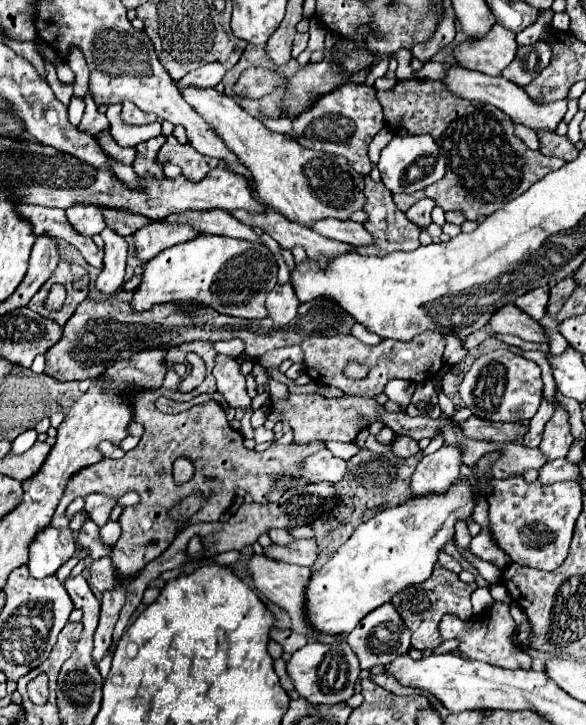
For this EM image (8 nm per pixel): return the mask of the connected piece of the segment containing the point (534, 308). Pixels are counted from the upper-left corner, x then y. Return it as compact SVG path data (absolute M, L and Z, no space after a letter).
M535 288L527 294L523 294L515 304L527 312L533 320L541 320L547 314L547 302L549 302L549 288Z

